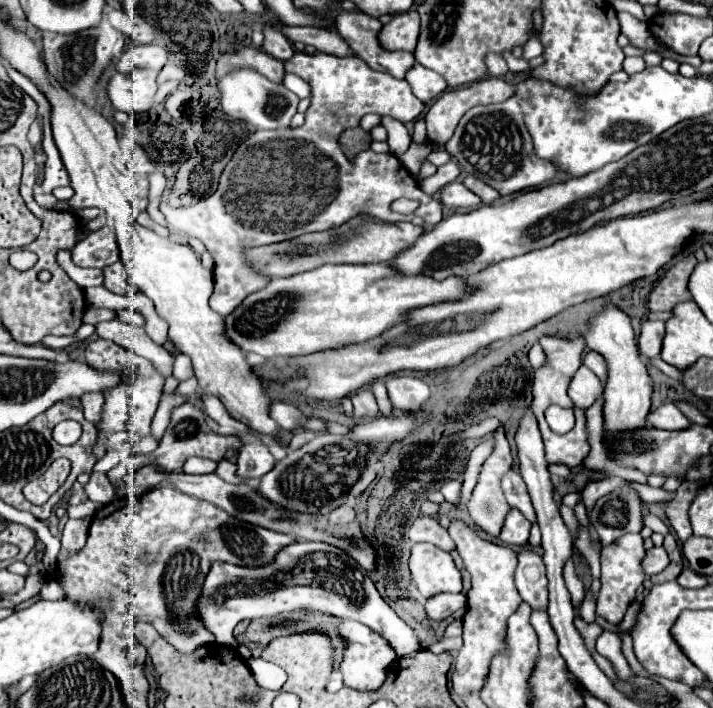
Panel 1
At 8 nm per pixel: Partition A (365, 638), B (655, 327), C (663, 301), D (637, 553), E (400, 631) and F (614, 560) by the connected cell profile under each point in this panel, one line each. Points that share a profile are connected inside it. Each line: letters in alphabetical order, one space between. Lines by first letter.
A
B
C
D F
E

